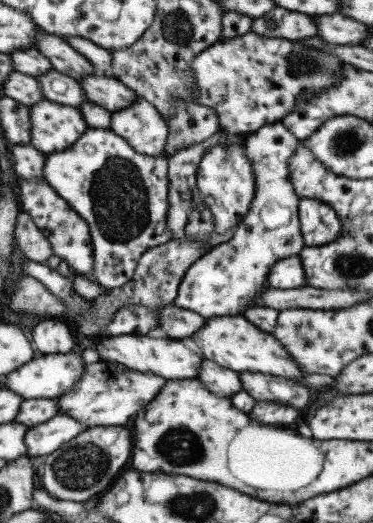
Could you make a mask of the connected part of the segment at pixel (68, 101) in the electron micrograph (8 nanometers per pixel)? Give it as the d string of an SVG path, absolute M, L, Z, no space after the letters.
M51 70L45 76L39 76L37 80L39 80L41 90L47 100L61 102L61 104L72 107L79 107L83 102L88 101L85 91L81 88L81 83L63 73L59 74L59 72Z

